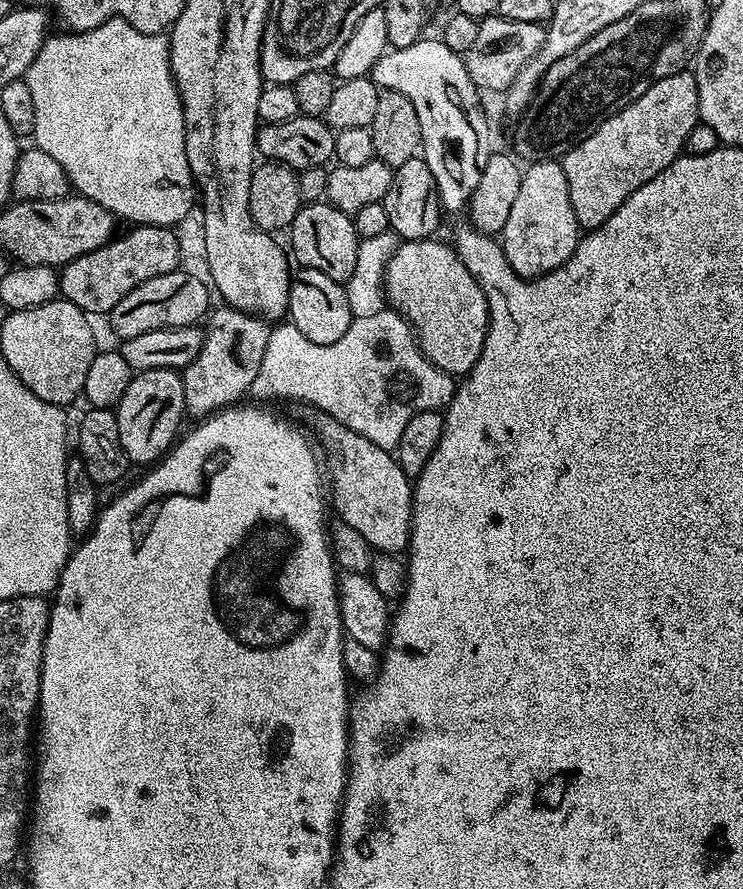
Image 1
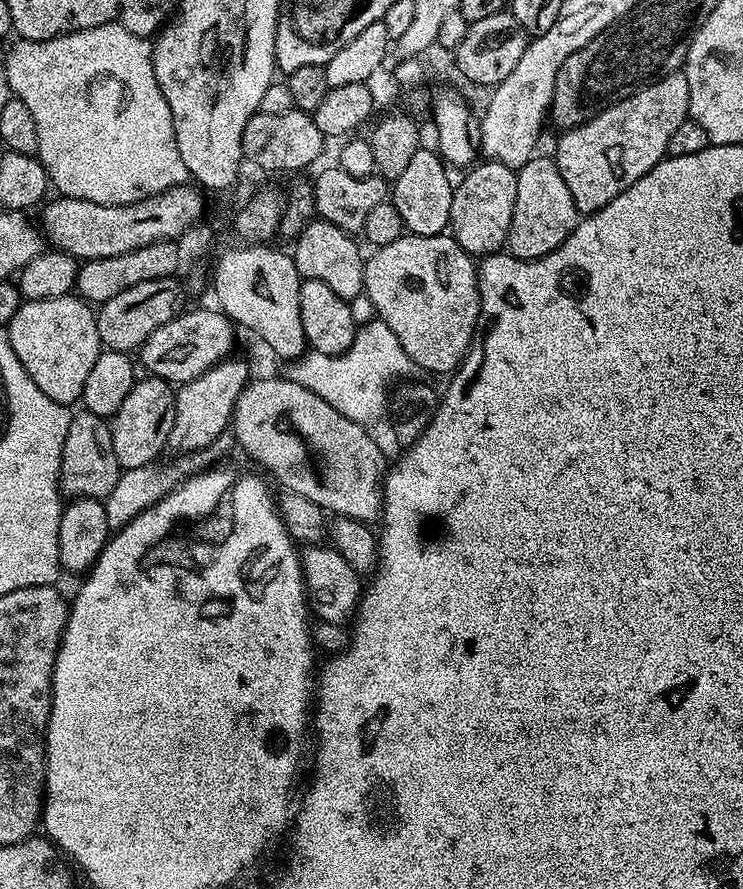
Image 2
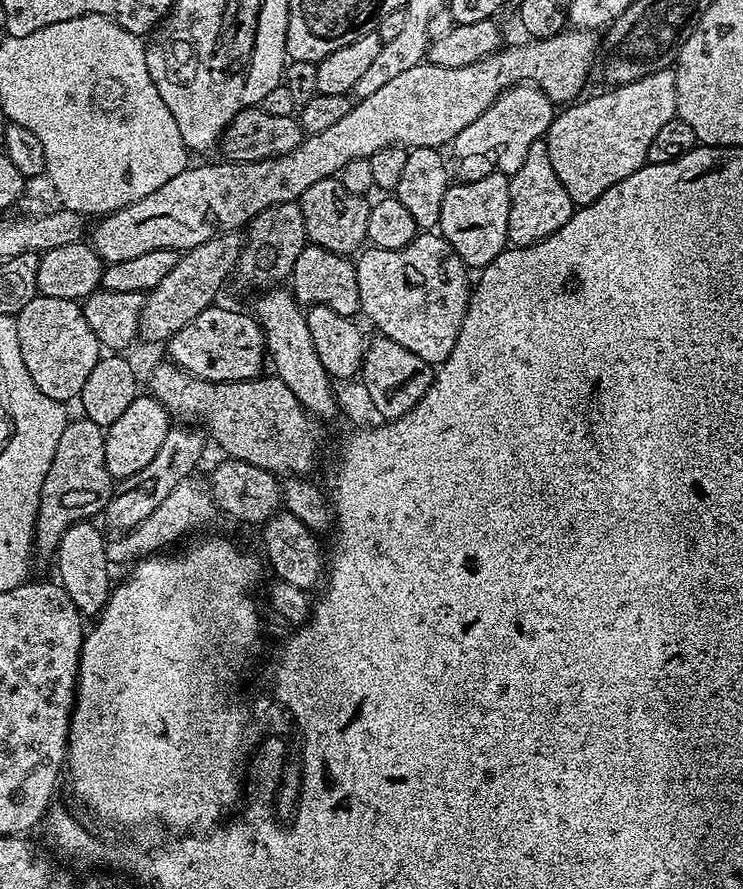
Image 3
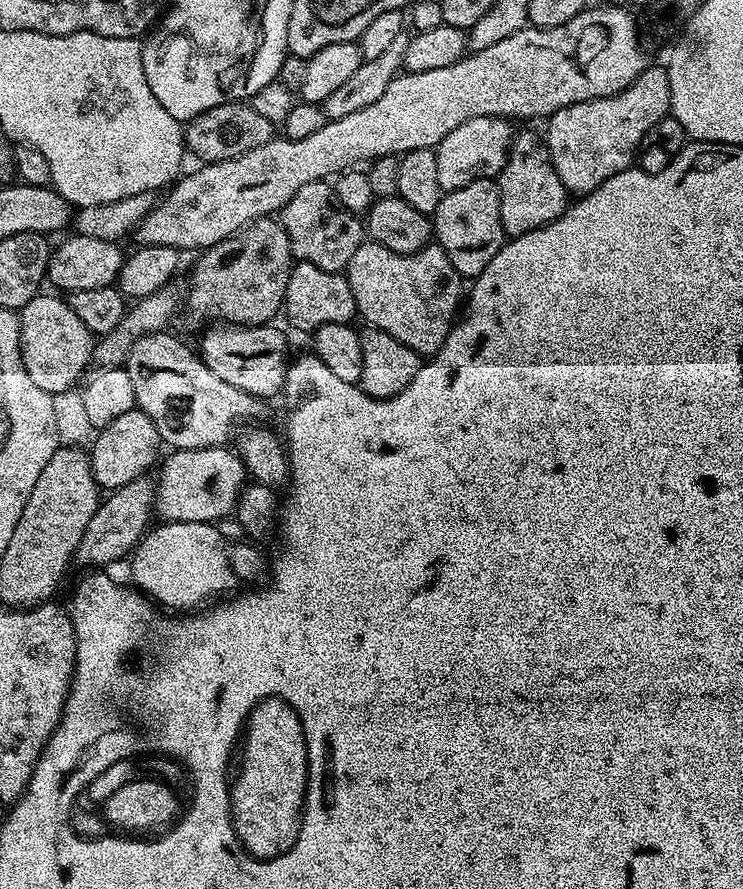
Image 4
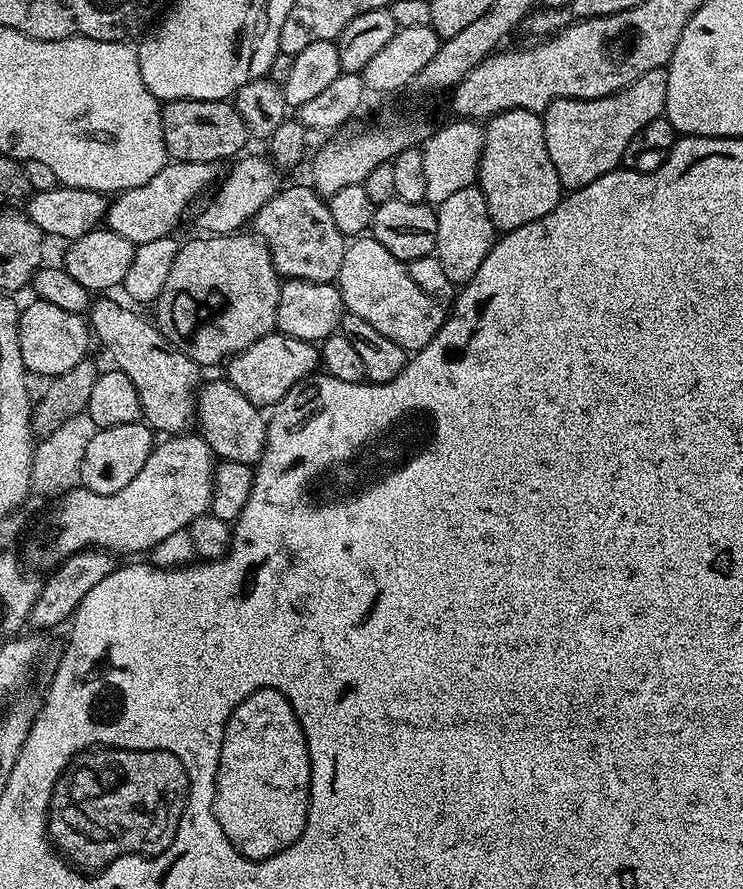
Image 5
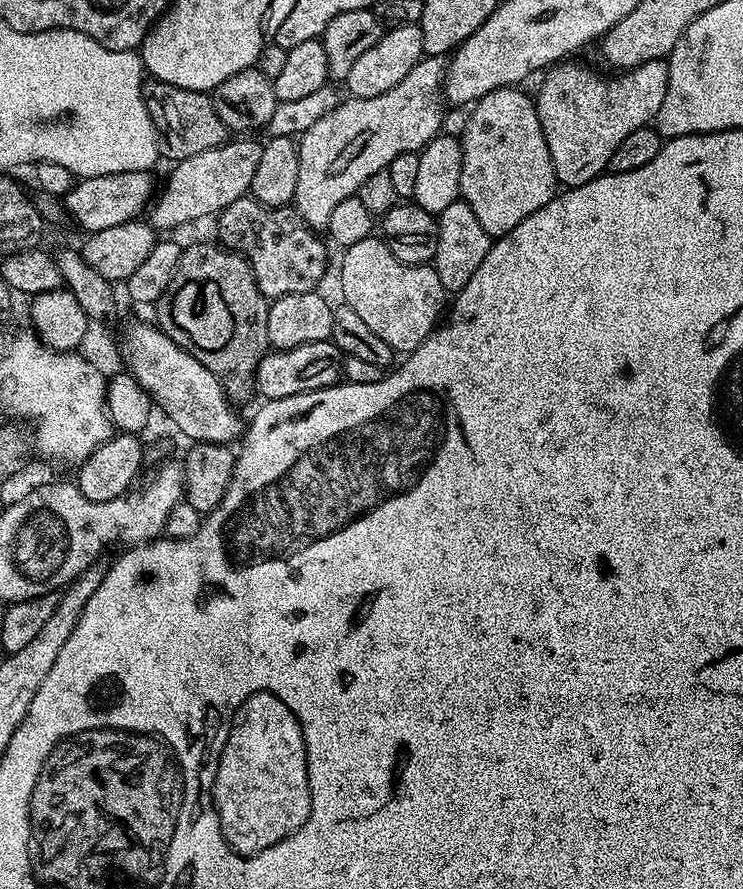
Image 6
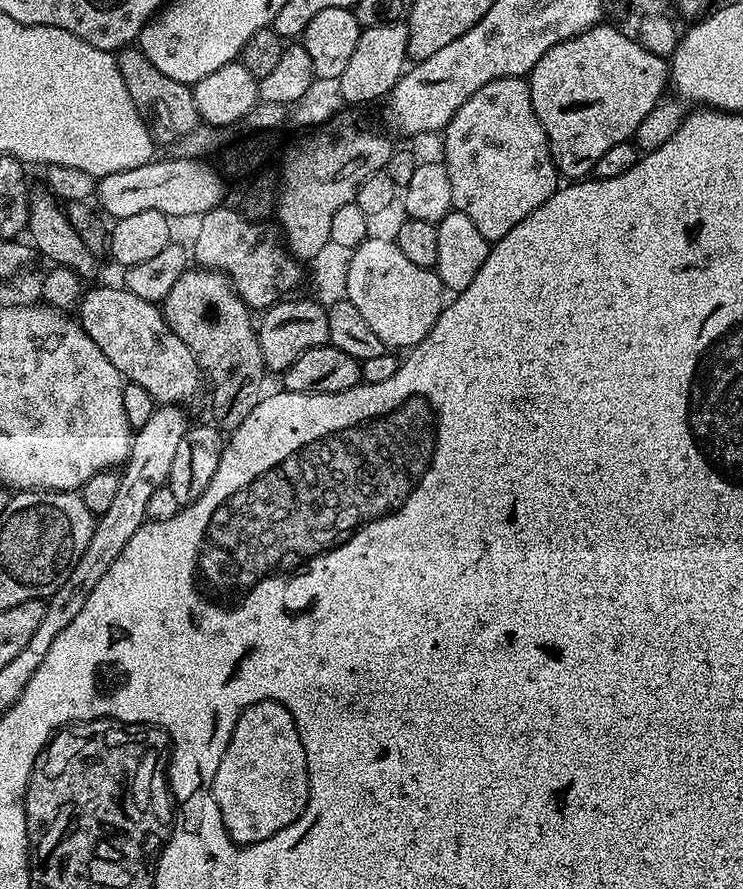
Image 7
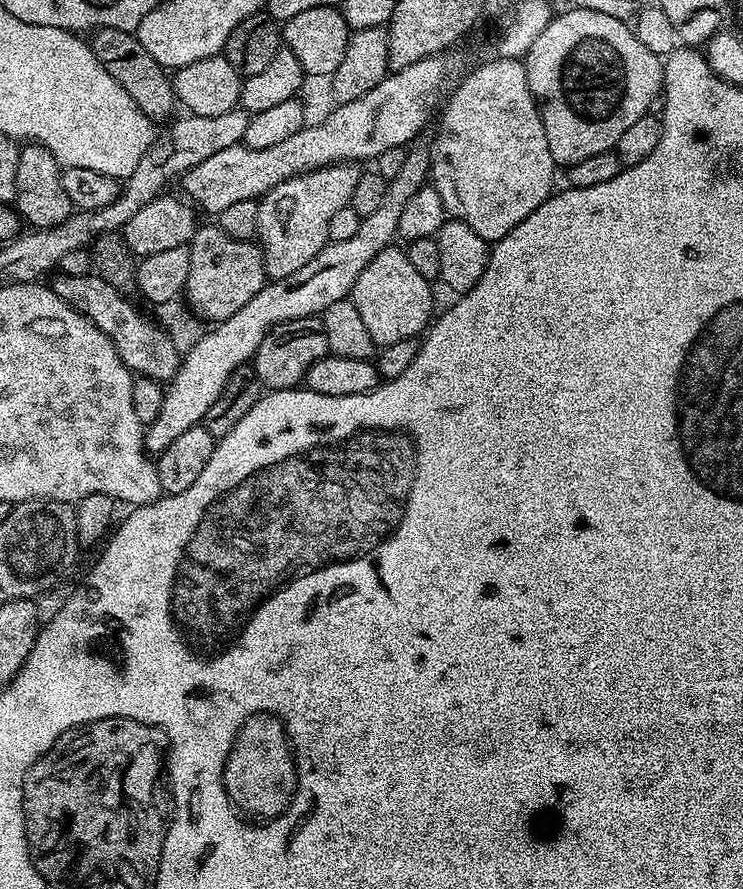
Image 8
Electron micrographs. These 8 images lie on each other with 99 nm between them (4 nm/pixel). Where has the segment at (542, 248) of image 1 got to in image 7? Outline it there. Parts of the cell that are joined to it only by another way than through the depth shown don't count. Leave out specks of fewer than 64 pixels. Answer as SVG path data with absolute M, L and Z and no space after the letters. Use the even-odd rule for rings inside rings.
M507 76L486 82L482 90L470 94L458 114L445 126L442 162L450 174L450 194L455 211L466 214L478 234L495 242L510 234L558 187L556 163L548 149L548 139L534 114L527 79Z

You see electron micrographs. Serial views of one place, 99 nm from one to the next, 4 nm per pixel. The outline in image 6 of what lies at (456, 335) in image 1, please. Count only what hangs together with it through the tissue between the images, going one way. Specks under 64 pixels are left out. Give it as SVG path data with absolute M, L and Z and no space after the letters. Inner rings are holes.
M375 235L368 236L362 242L354 242L354 246L343 249L341 256L344 256L340 260L340 292L344 295L343 303L348 304L354 314L360 315L362 322L366 322L366 326L370 326L370 330L374 330L374 334L378 334L378 338L382 338L382 342L386 342L386 346L390 346L393 353L407 354L422 346L424 339L436 331L438 321L446 308L446 293L442 282L438 282L435 267L407 264L394 258L383 239Z

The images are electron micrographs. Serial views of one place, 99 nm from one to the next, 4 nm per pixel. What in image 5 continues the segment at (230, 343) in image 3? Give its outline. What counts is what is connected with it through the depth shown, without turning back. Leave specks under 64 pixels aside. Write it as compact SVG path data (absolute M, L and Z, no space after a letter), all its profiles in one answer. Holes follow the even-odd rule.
M273 330L269 336L258 338L246 350L227 361L226 379L250 403L257 406L274 406L293 386L308 379L320 364L320 349L315 343L284 336Z

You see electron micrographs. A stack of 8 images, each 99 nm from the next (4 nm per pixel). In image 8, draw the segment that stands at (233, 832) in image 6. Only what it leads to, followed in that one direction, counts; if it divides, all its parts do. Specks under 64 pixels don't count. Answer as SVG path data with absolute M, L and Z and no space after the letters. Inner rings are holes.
M260 713L248 717L232 743L224 764L223 782L232 803L249 817L269 820L284 812L296 790L296 761L291 741L276 716Z

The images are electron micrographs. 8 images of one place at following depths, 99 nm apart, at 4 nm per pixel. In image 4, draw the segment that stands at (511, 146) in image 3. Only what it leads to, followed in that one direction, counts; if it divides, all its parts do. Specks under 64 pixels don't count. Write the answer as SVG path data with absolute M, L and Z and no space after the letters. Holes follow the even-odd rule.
M487 116L470 118L470 122L462 122L458 130L450 130L450 134L446 134L446 138L442 138L442 142L434 149L438 160L438 186L441 193L453 192L475 180L495 177L508 160L508 149L511 148L514 139L512 127L514 124L511 119L503 116Z

